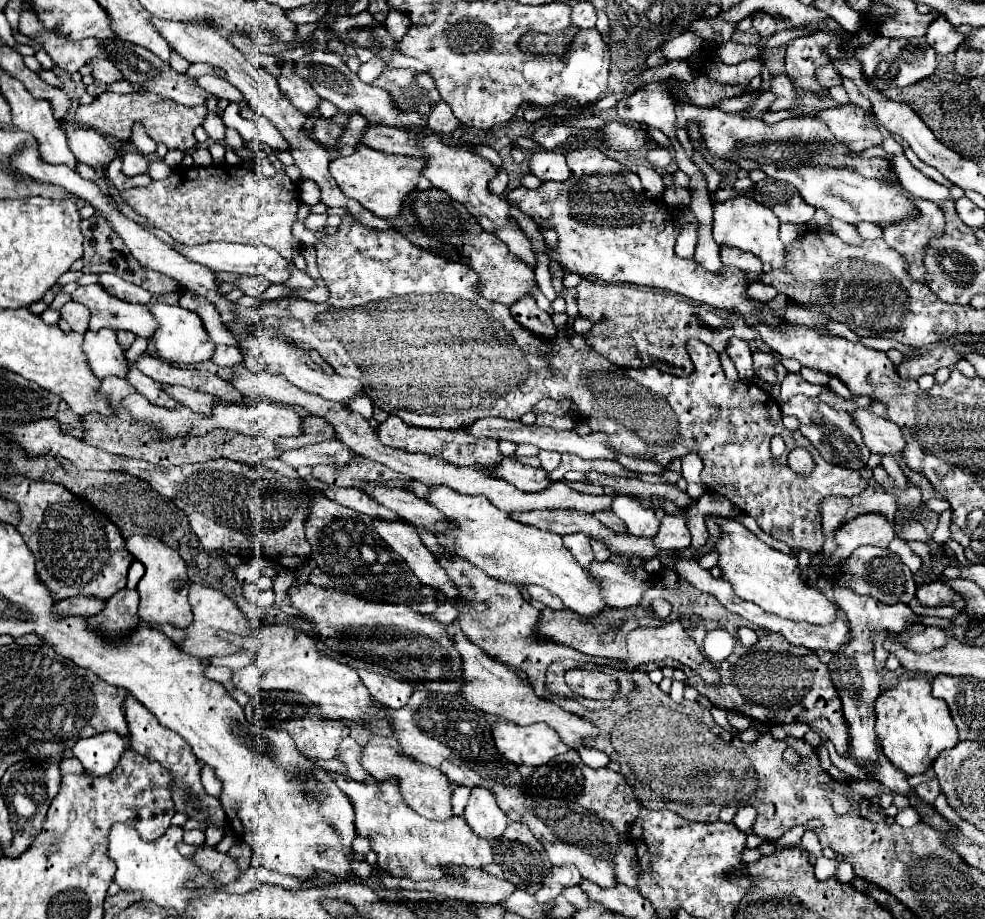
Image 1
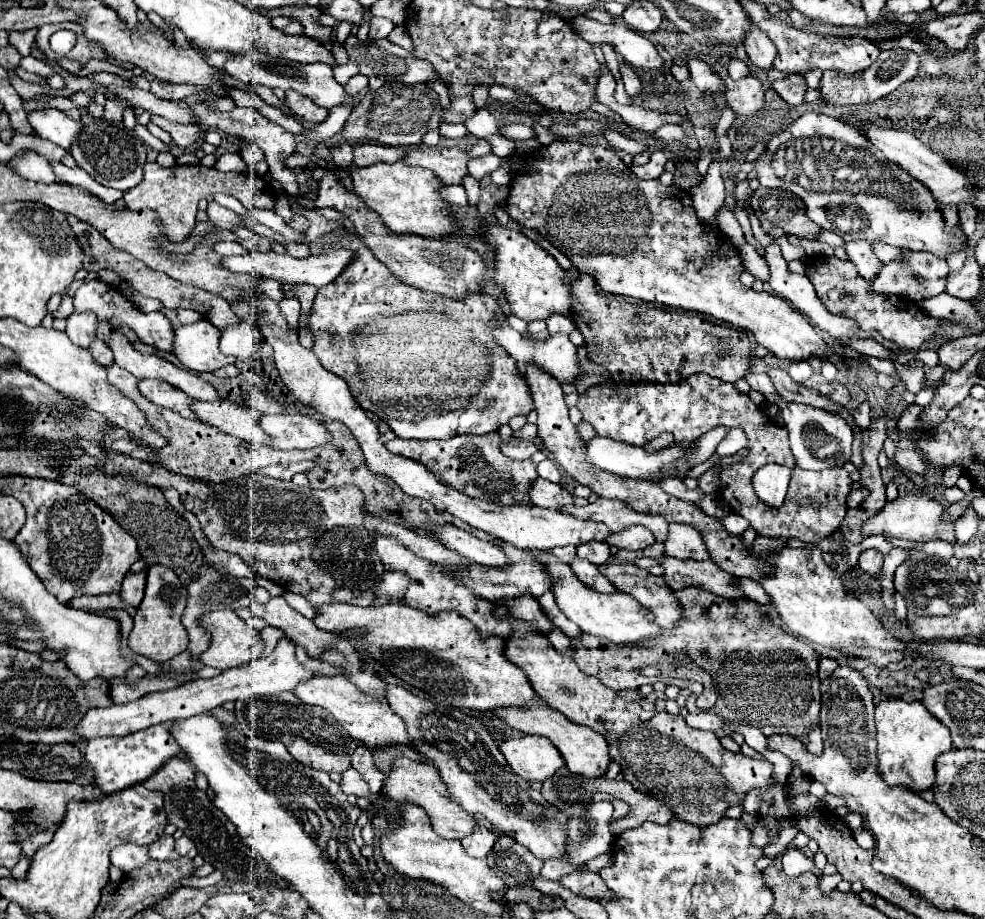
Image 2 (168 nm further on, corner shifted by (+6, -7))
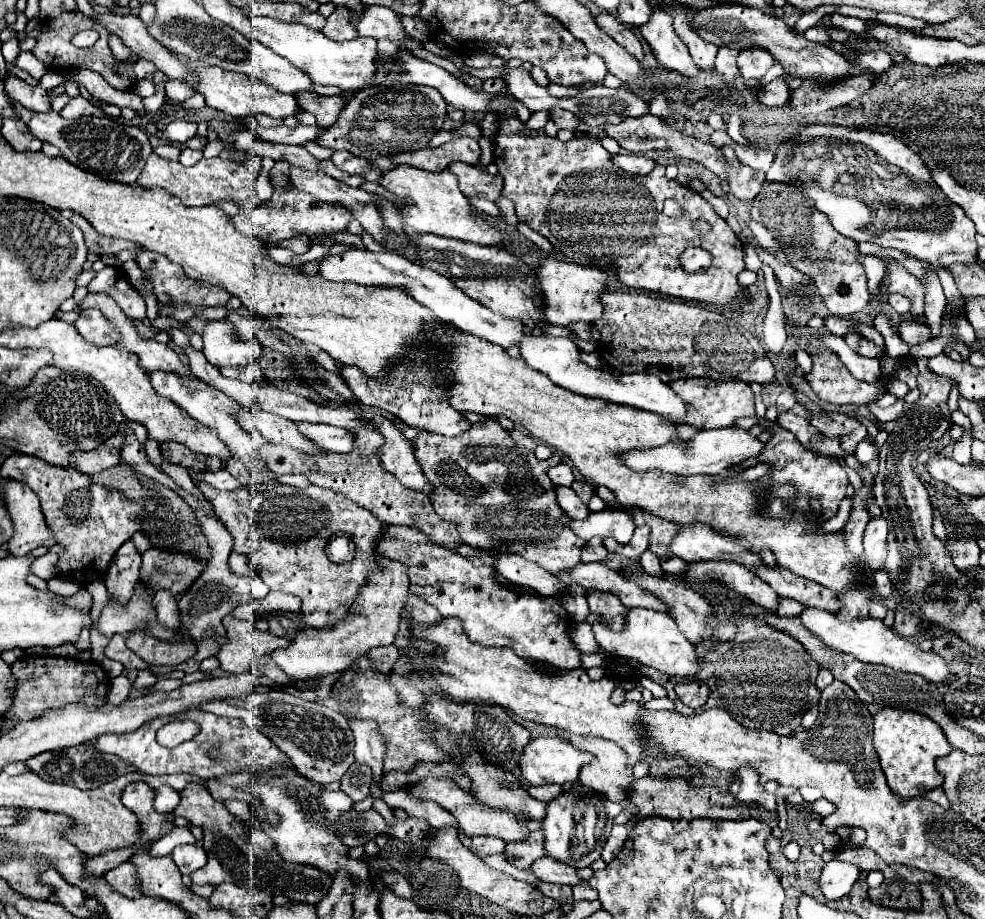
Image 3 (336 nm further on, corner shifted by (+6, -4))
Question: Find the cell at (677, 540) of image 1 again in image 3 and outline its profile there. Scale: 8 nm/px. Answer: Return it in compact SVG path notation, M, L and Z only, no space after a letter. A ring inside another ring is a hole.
M691 523L681 525L679 533L673 537L669 557L679 557L685 561L709 561L709 559L723 559L723 561L737 561L751 572L762 563L761 555L743 549L731 537L713 531L709 525Z

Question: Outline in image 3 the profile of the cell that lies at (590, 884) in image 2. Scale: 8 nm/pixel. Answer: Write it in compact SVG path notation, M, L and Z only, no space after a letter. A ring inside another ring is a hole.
M541 857L533 863L533 869L531 873L535 873L541 881L547 881L547 883L557 883L557 885L579 885L583 883L583 879L577 875L577 869L575 867L567 867L567 865L561 865L557 861L553 861L551 857Z

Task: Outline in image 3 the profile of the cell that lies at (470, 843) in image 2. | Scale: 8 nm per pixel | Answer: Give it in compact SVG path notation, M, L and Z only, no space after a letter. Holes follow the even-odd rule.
M473 837L471 839L471 851L477 857L495 855L495 853L501 853L503 849L505 849L505 841L497 839L497 837Z

